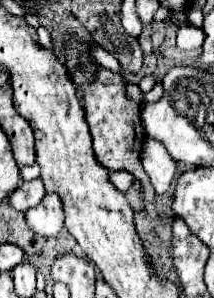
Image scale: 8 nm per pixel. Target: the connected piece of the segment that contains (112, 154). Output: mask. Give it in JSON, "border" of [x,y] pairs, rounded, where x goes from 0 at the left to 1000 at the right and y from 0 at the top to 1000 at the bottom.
{"border":[[[472,232],[453,245],[453,272],[425,299],[388,305],[388,359],[397,393],[435,453],[435,507],[453,540],[491,554],[509,574],[603,574],[659,614],[659,654],[696,681],[724,648],[696,614],[696,594],[659,547],[659,500],[678,480],[678,433],[659,413],[659,346],[593,326],[593,265],[565,245],[528,245],[519,232]]]}

